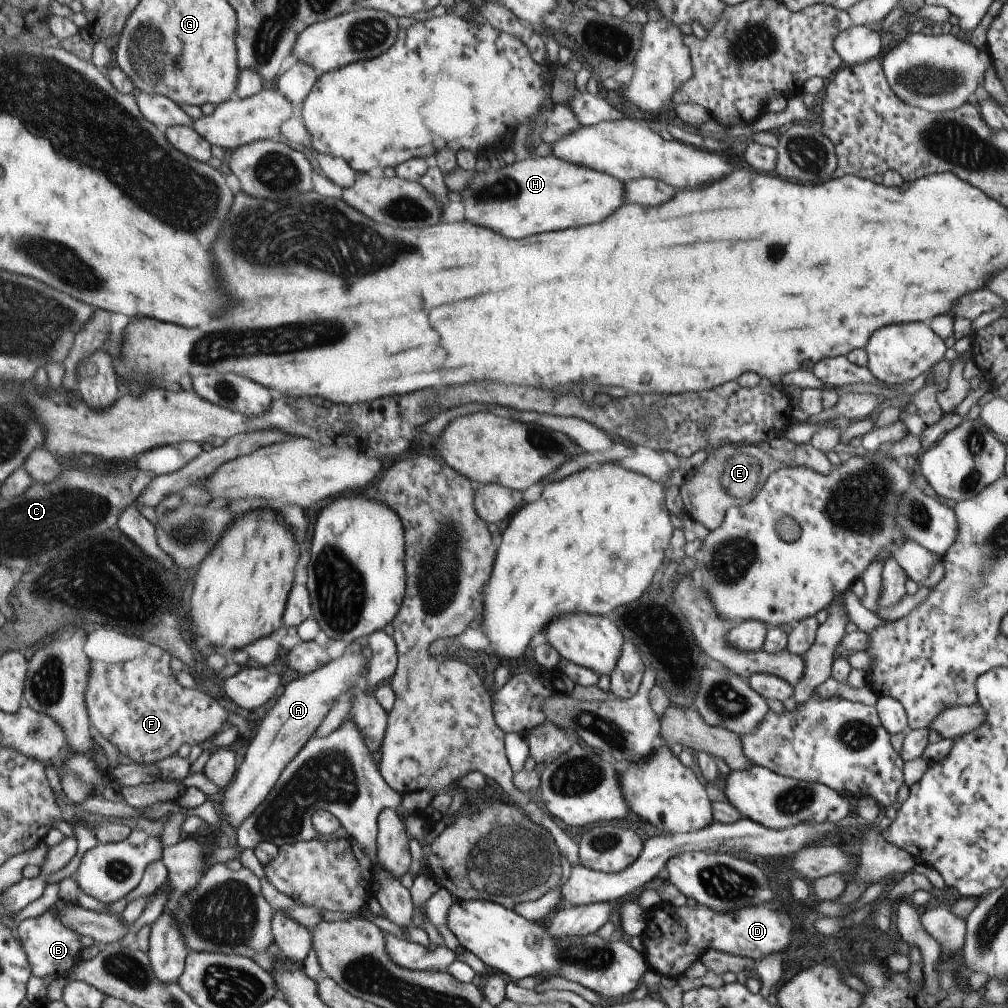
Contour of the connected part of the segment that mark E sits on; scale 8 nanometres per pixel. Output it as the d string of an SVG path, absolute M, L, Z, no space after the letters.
M706 438L704 449L710 450L710 456L700 468L688 473L684 484L679 486L679 491L686 513L710 531L722 524L728 507L743 506L752 500L762 489L769 474L778 468L806 466L817 473L826 474L832 466L826 455L809 442L796 444L792 450L766 452L755 445L737 446L735 443L726 443L712 446Z

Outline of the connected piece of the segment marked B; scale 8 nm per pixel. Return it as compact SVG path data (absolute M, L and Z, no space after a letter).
M52 910L44 912L42 916L38 916L37 918L22 920L22 922L18 924L18 928L16 928L16 934L23 944L33 976L42 978L50 976L52 979L66 978L70 970L82 960L81 953L83 947L81 946L80 936L74 933L73 930L65 928L65 925L62 925L61 921L58 921L55 912Z

